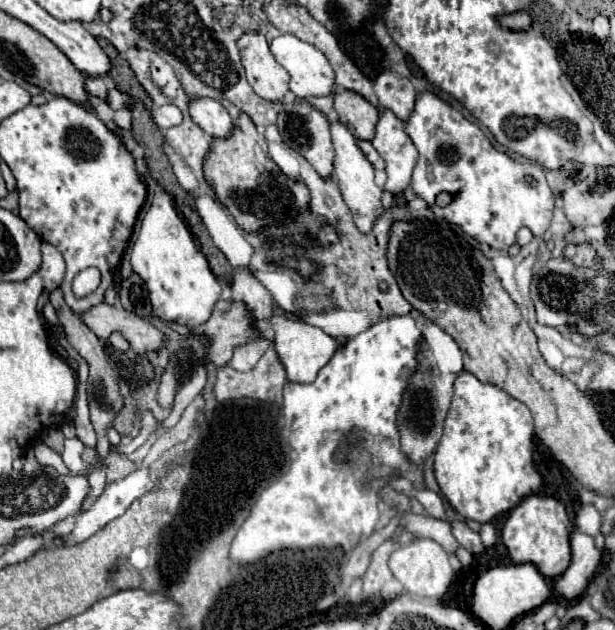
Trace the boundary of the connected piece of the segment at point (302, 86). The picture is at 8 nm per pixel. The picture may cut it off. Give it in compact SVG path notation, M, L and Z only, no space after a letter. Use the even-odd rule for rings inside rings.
M282 34L272 40L270 52L274 54L276 62L280 62L286 72L290 74L290 90L294 92L296 98L308 100L308 98L320 98L320 96L330 96L334 92L334 70L328 62L328 58L312 44L298 40L294 34Z

